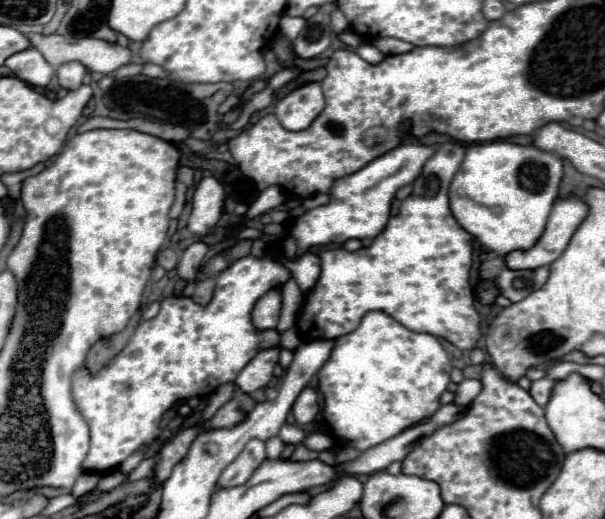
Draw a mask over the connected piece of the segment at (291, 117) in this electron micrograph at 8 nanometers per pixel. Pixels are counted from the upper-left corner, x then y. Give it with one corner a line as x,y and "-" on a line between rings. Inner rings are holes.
318,82
306,84
276,104
276,118
286,130
306,130
324,110
324,94

